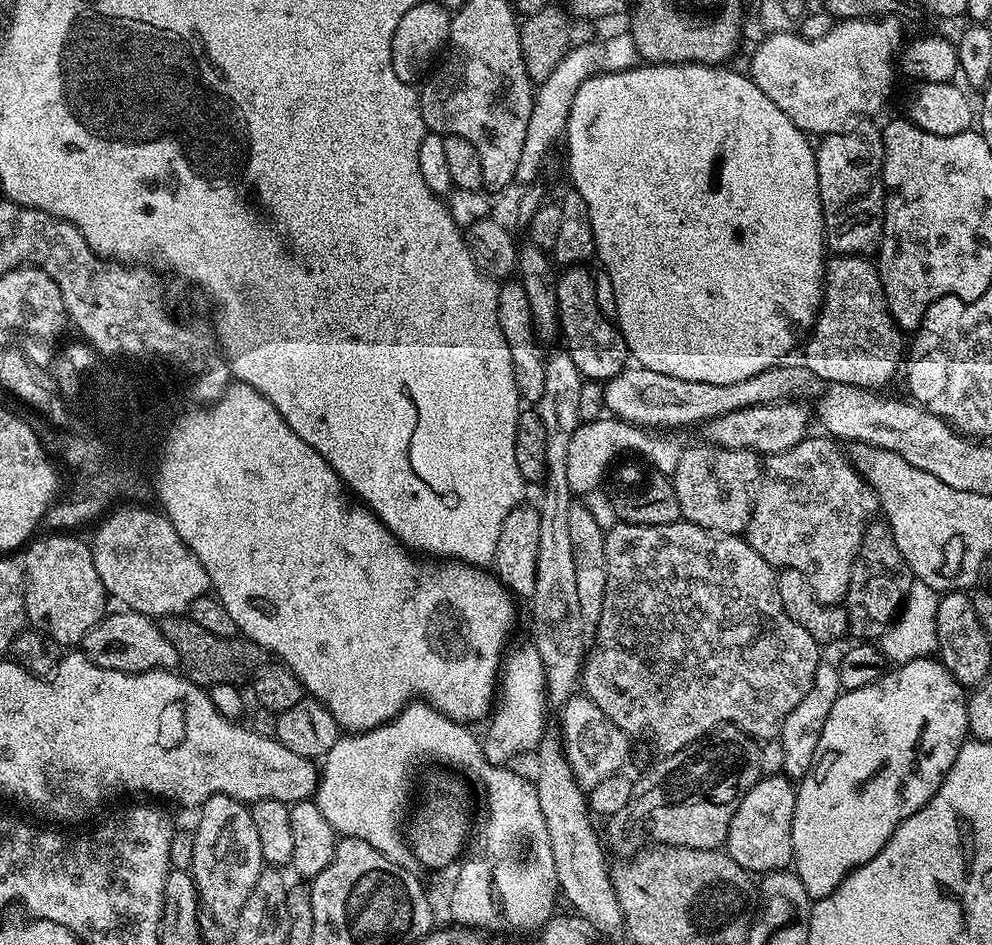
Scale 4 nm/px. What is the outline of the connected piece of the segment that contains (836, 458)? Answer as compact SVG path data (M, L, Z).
M819 435L805 438L798 446L763 461L762 479L752 505L746 539L773 568L793 568L806 574L806 582L810 582L823 604L840 604L847 597L850 574L860 552L864 530L875 517L872 515L877 515L880 499L848 459L845 449L835 439Z

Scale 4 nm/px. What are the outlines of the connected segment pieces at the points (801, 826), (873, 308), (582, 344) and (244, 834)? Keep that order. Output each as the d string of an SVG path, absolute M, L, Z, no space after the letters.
M925 658L923 660L911 660L905 664L893 667L885 671L879 680L874 681L870 686L862 686L858 690L849 692L841 691L840 697L834 702L834 710L830 710L830 718L826 718L826 726L822 726L822 738L818 742L816 751L816 761L812 768L805 774L804 779L799 781L796 789L796 805L792 815L792 864L802 886L806 886L809 897L813 901L821 900L823 896L828 896L834 889L848 877L855 868L861 868L874 854L890 842L894 830L910 814L922 810L934 798L938 786L946 778L950 766L954 766L954 758L958 758L958 750L969 739L968 731L968 696L965 688L956 681L946 670L946 666L936 658Z
M837 255L827 261L820 310L802 348L803 367L809 368L813 377L824 384L849 384L859 388L884 390L895 378L896 371L899 368L901 371L902 361L906 356L905 333L896 325L895 318L890 314L877 265L873 261L871 264L870 261L868 256Z
M568 266L559 273L556 282L556 297L560 311L560 336L563 347L574 358L580 375L585 381L614 379L630 360L630 353L624 335L611 319L604 317L600 300L596 297L596 280L584 266Z
M211 796L199 809L200 821L194 827L194 862L191 866L192 881L200 895L203 915L220 928L235 925L254 882L258 882L266 865L262 858L262 842L254 830L254 818L247 803L229 796Z

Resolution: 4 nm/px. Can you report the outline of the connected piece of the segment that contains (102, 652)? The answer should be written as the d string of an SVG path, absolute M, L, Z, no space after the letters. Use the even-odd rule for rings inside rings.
M131 610L119 611L109 611L83 638L82 651L94 666L119 672L155 672L172 670L179 665L178 650L174 650L170 638L166 638L153 617Z

